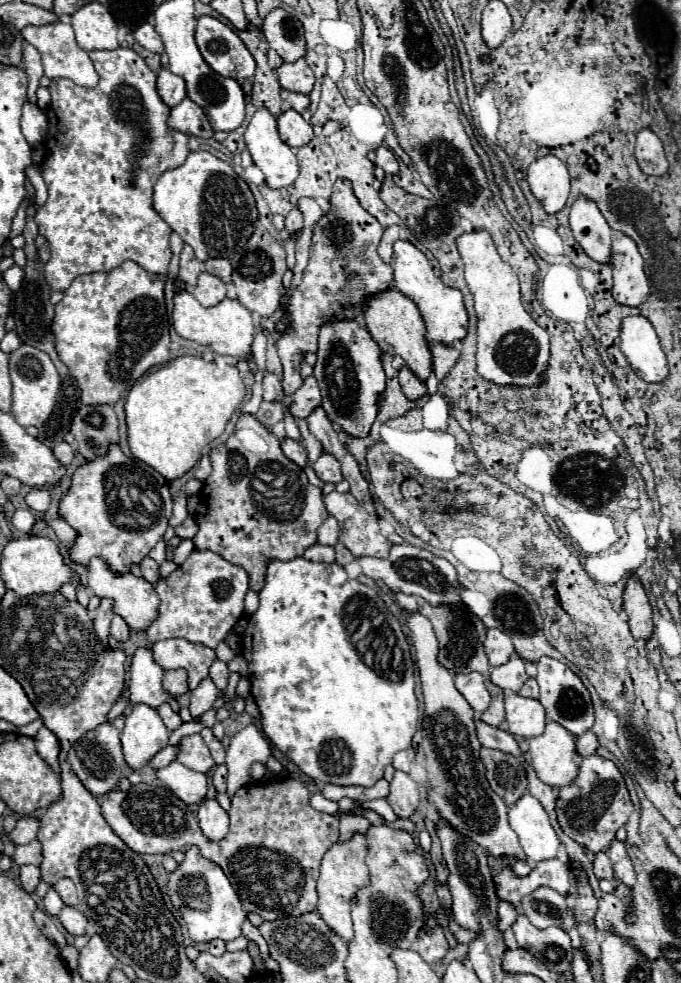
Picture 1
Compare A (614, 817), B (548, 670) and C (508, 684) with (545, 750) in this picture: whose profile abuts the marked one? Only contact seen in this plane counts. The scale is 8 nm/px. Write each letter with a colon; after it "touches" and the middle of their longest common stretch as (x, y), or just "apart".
A: touches (572, 780)
B: touches (562, 726)
C: apart

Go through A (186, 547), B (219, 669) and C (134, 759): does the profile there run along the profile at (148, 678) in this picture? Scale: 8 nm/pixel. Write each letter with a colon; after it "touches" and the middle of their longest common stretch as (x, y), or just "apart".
A: apart
B: apart
C: touches (146, 704)

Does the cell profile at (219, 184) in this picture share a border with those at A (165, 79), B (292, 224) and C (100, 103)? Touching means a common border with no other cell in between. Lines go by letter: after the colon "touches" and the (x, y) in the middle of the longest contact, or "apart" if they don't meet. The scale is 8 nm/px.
A: apart
B: apart
C: touches (153, 189)

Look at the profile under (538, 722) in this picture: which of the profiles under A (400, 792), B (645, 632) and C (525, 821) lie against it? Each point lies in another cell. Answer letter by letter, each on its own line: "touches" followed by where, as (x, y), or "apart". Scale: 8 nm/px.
A: apart
B: apart
C: apart

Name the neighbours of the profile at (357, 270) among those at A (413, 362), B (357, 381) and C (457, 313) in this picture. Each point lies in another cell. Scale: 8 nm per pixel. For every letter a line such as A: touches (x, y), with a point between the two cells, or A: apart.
A: touches (370, 298)
B: touches (337, 320)
C: touches (393, 274)

